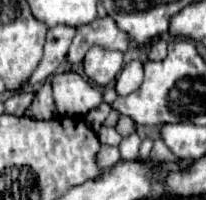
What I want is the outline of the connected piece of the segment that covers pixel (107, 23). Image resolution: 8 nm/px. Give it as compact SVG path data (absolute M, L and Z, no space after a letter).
M103 16L103 18L93 20L89 26L81 26L77 30L77 36L73 38L67 60L73 64L81 62L85 58L89 46L93 46L93 44L99 44L109 50L119 50L119 52L131 50L129 36L113 22L113 18Z

